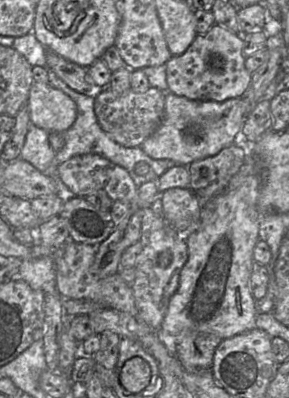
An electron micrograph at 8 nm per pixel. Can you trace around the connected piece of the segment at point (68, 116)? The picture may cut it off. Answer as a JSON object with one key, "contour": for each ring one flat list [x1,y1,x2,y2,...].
{"contour":[[34,82,27,100,30,123,50,132,64,133,75,122,77,106,64,92,49,83]]}

